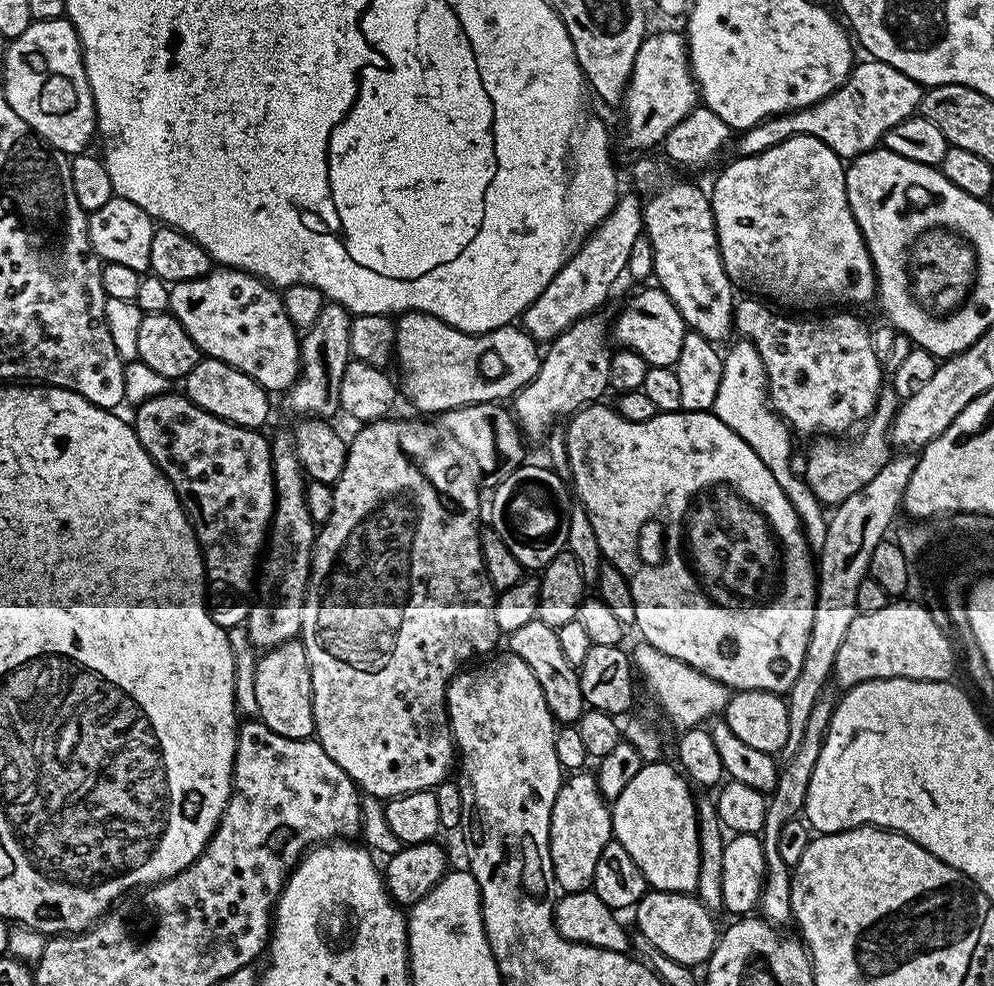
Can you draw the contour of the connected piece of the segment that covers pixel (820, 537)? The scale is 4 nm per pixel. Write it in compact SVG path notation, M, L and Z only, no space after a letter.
M740 338L737 341L729 352L723 353L722 382L718 385L718 398L714 398L711 413L722 422L726 422L726 426L730 426L730 430L734 430L734 434L738 434L738 438L742 438L742 442L746 442L746 446L750 446L750 450L754 450L754 454L758 454L758 458L766 462L766 470L777 476L778 486L786 494L786 498L790 498L798 514L809 549L818 550L826 542L828 516L825 505L808 489L808 484L799 471L784 471L786 425L770 407L768 379L762 366L762 358L751 340Z

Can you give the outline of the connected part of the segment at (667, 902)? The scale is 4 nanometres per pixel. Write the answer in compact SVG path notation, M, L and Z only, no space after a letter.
M649 890L634 909L638 932L649 940L666 958L689 966L707 965L716 948L718 927L713 913L699 898L682 892L658 892Z

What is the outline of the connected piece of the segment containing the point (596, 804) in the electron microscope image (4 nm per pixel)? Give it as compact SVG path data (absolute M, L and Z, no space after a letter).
M588 770L571 773L561 783L554 798L548 827L548 845L555 887L561 893L591 889L594 866L598 866L598 858L611 839L612 809L609 801L600 793L595 775Z

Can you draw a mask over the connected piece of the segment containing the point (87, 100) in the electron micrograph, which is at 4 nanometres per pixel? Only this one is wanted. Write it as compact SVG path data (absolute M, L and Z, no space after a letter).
M67 18L59 20L33 20L32 25L26 30L22 30L22 34L18 34L18 38L14 38L7 45L8 49L4 52L4 80L2 87L6 90L6 98L10 102L10 106L14 106L14 111L18 114L18 118L22 118L22 122L26 122L26 126L30 126L33 132L44 141L45 144L51 146L55 151L65 154L80 154L85 151L84 148L97 135L96 131L96 107L94 106L94 98L90 90L90 82L86 78L86 70L84 69L84 54L80 50L80 39L74 30L74 26Z

